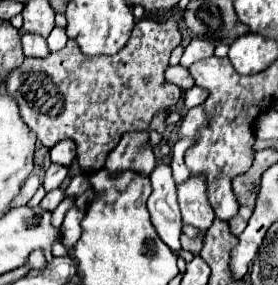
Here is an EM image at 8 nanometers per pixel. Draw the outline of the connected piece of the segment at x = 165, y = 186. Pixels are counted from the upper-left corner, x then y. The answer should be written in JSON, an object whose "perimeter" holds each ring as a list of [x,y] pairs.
{"perimeter":[[[157,164],[151,172],[151,186],[153,192],[149,196],[147,208],[151,214],[151,224],[155,226],[161,240],[173,250],[181,250],[179,234],[181,234],[181,214],[177,206],[177,194],[175,194],[175,182],[171,176],[169,164]]]}

